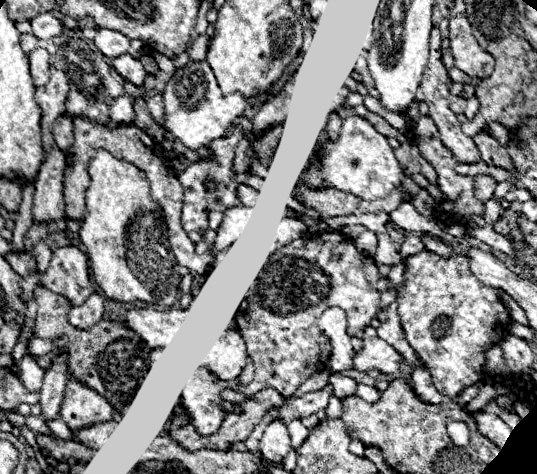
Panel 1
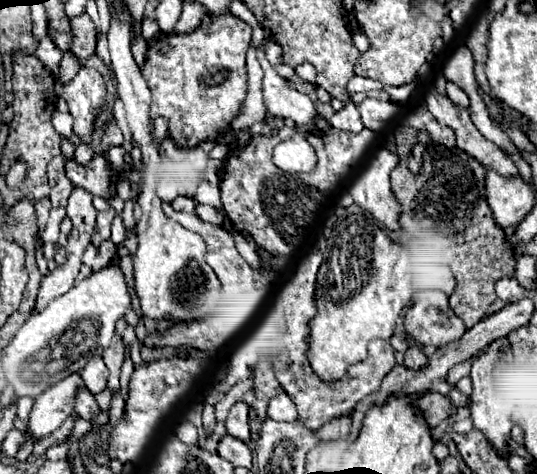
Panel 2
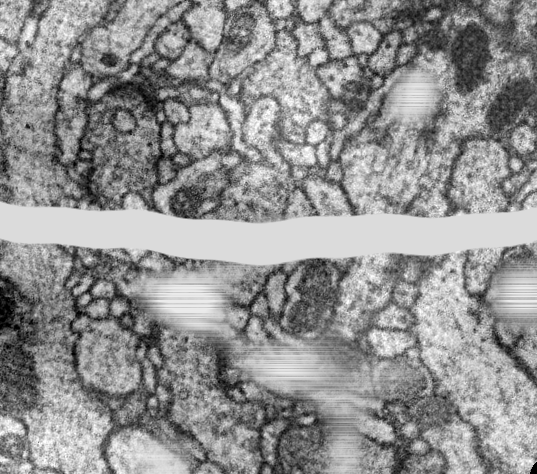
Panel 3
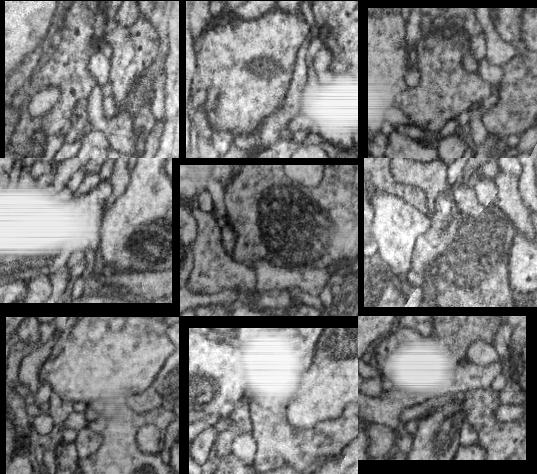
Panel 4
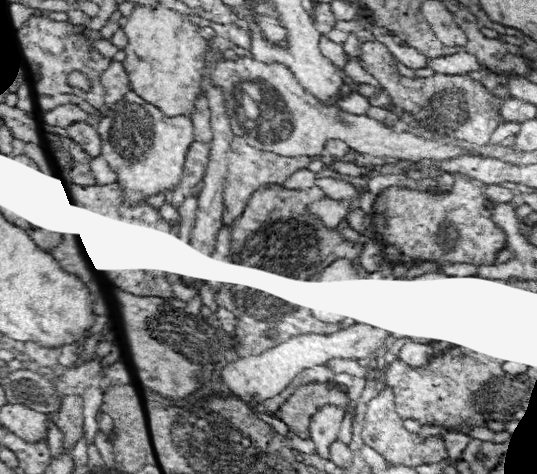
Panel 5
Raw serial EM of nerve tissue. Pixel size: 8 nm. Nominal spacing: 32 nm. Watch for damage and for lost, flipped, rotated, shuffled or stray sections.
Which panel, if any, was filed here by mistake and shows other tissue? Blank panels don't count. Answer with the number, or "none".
3

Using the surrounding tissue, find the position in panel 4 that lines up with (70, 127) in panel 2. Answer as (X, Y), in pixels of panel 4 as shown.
(108, 72)

